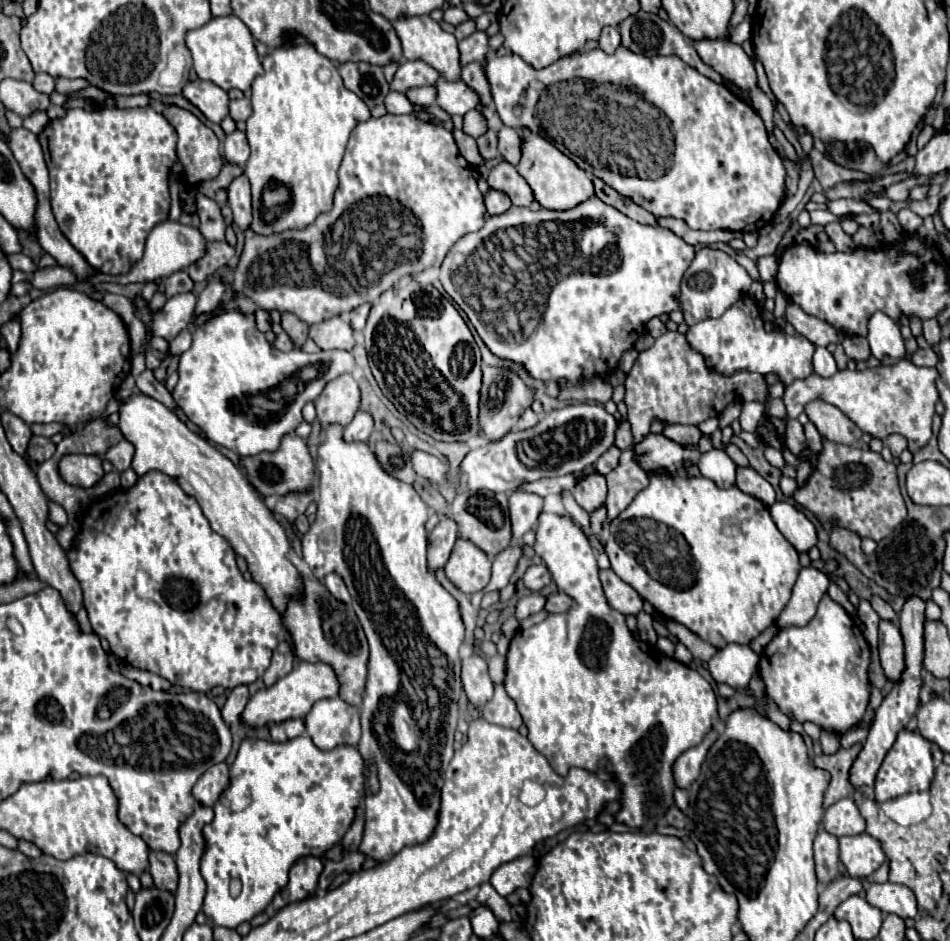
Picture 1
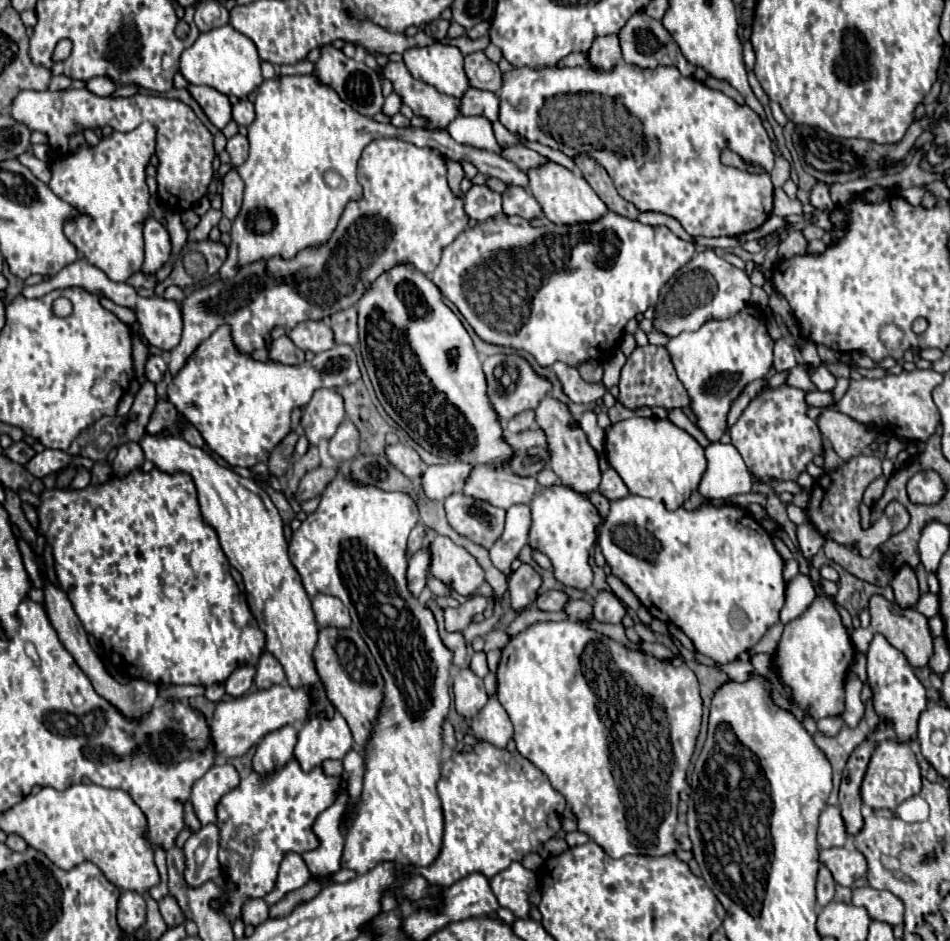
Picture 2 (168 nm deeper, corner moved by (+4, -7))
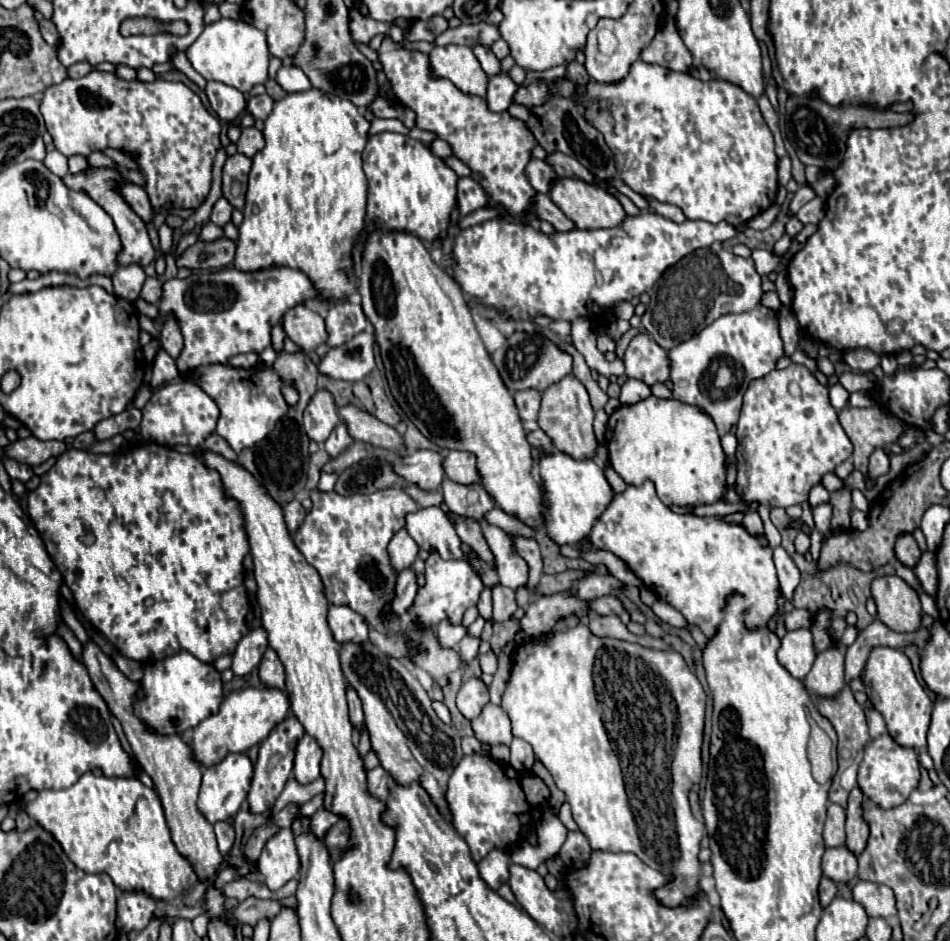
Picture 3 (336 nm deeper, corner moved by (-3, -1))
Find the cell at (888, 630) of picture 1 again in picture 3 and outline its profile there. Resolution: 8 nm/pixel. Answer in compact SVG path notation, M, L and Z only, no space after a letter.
M875 647L867 659L863 683L869 701L883 715L887 731L893 737L893 741L901 747L911 747L911 749L925 747L927 745L925 733L929 727L933 703L919 685L907 655L893 647Z

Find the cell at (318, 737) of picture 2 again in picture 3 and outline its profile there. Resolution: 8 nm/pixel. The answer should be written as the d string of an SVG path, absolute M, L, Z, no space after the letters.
M305 735L295 749L295 763L293 775L295 779L305 785L319 777L319 763L321 763L321 747L315 743L313 737Z

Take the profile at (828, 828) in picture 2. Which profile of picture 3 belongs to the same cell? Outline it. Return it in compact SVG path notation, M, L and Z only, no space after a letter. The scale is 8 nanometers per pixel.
M833 803L829 805L823 839L825 839L825 847L845 845L845 809L843 807Z

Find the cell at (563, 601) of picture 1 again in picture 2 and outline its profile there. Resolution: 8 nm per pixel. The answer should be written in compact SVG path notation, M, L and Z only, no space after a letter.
M578 599L578 601L568 601L568 603L564 605L564 613L566 613L572 621L578 621L578 619L590 617L590 615L592 615L592 607L590 607L590 603L586 603L586 601L582 601L582 599Z

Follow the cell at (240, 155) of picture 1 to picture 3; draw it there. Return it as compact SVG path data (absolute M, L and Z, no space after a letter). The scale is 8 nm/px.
M249 127L249 129L243 129L241 133L241 139L237 141L237 149L239 153L247 155L247 157L253 157L259 149L263 149L265 141L263 141L263 133L257 129L257 127Z

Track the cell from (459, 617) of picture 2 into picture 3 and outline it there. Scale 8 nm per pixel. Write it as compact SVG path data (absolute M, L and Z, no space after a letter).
M449 621L439 623L437 627L437 641L441 647L455 647L465 637L467 629L463 625L451 625Z

